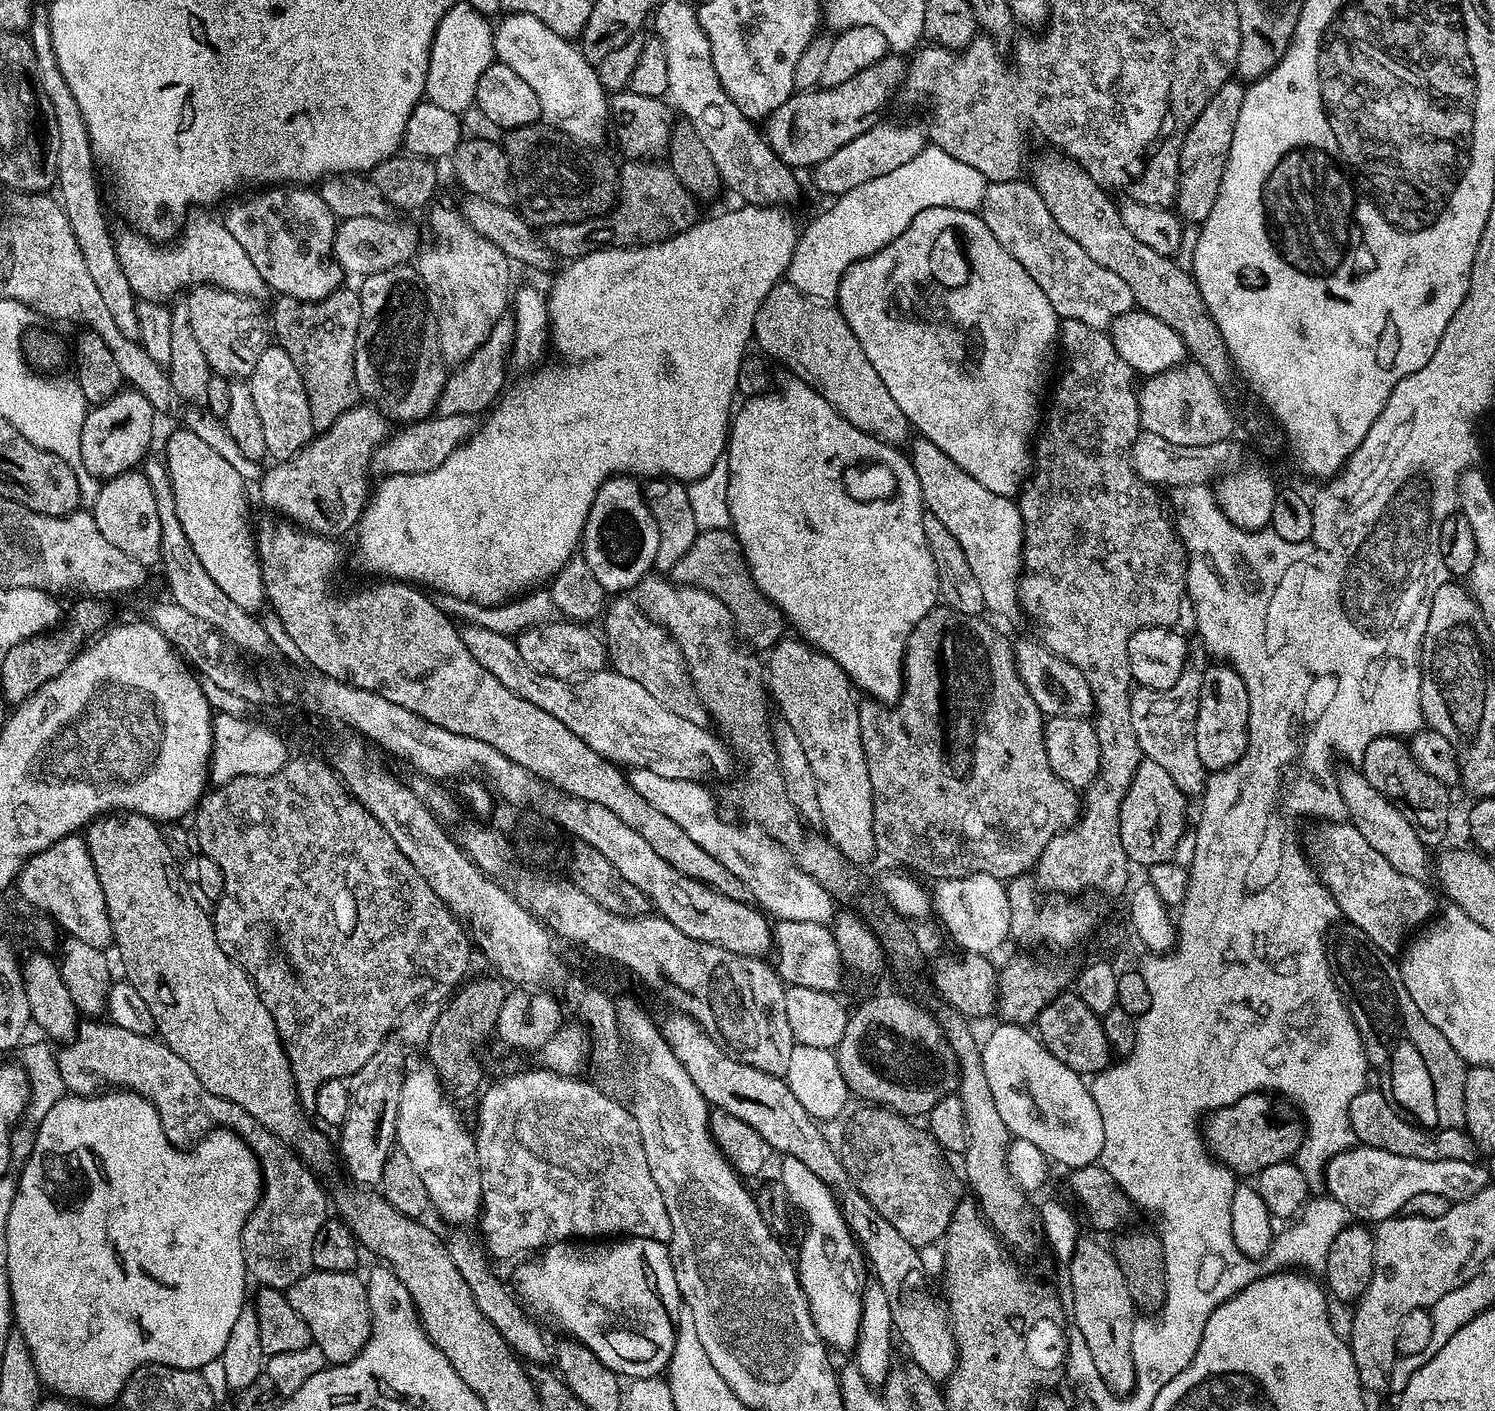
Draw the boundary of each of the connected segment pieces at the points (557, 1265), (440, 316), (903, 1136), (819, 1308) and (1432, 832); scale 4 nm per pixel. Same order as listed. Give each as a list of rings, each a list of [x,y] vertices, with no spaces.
[[[641,1236],[620,1238],[615,1242],[557,1242],[547,1245],[537,1256],[540,1256],[537,1260],[526,1261],[516,1272],[517,1289],[515,1288],[515,1291],[518,1293],[523,1307],[529,1313],[549,1312],[560,1323],[560,1328],[564,1331],[564,1334],[567,1334],[576,1343],[589,1348],[605,1367],[621,1377],[659,1377],[667,1369],[670,1358],[676,1352],[676,1334],[682,1319],[682,1301],[678,1290],[678,1282],[674,1278],[674,1266],[672,1265],[672,1256],[668,1254],[667,1243],[651,1240],[650,1238],[642,1238]]]
[[[438,204],[431,209],[436,244],[430,245],[425,252],[423,249],[415,257],[414,267],[428,290],[432,311],[436,314],[444,363],[459,366],[472,357],[486,338],[490,338],[494,322],[509,311],[513,265],[494,242],[482,238],[482,234],[466,223],[459,207]]]
[[[860,1107],[864,1108],[858,1109],[849,1118],[844,1141],[838,1144],[840,1160],[844,1164],[846,1174],[850,1174],[854,1186],[858,1186],[866,1202],[870,1202],[870,1206],[874,1206],[874,1210],[878,1210],[878,1214],[882,1214],[882,1218],[886,1218],[886,1222],[890,1222],[890,1226],[894,1226],[894,1230],[898,1230],[898,1234],[906,1238],[906,1242],[910,1242],[915,1248],[927,1249],[927,1244],[932,1244],[935,1240],[937,1243],[943,1237],[952,1212],[962,1199],[955,1178],[948,1173],[948,1168],[944,1165],[945,1153],[936,1143],[932,1133],[923,1127],[915,1128],[911,1119],[891,1112],[889,1108]]]
[[[786,1156],[779,1162],[778,1179],[785,1188],[789,1205],[795,1210],[797,1208],[808,1219],[808,1229],[800,1244],[800,1260],[798,1256],[795,1261],[800,1288],[808,1300],[808,1312],[829,1349],[855,1349],[864,1301],[860,1271],[865,1271],[866,1264],[862,1253],[848,1230],[848,1224],[840,1213],[840,1205],[836,1203],[831,1190],[815,1174],[806,1170],[798,1158]]]
[[[1393,735],[1374,738],[1364,751],[1362,771],[1368,782],[1391,801],[1410,826],[1414,826],[1425,846],[1440,844],[1447,838],[1449,789],[1438,782],[1438,778],[1430,778],[1430,774],[1418,766],[1411,747],[1403,739]]]

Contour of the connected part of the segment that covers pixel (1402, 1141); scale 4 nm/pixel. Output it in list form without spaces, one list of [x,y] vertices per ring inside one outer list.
[[[1369,1086],[1350,1102],[1350,1122],[1355,1139],[1361,1145],[1388,1150],[1393,1154],[1406,1155],[1408,1158],[1420,1159],[1453,1159],[1461,1162],[1472,1162],[1477,1159],[1478,1149],[1475,1142],[1468,1137],[1464,1128],[1442,1128],[1429,1130],[1420,1127],[1411,1119],[1405,1118],[1394,1107],[1383,1091],[1375,1092]]]

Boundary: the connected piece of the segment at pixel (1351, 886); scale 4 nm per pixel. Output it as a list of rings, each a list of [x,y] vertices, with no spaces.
[[[1328,822],[1323,827],[1316,836],[1314,867],[1339,906],[1341,917],[1355,928],[1361,928],[1383,952],[1399,953],[1409,937],[1428,924],[1437,911],[1427,883],[1394,870],[1351,822]]]

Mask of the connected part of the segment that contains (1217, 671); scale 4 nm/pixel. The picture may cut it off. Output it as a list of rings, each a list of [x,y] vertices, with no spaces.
[[[1212,662],[1204,668],[1202,690],[1198,702],[1198,718],[1194,726],[1194,742],[1198,745],[1198,758],[1209,773],[1224,772],[1234,766],[1246,754],[1248,745],[1248,719],[1250,698],[1246,682],[1230,665]]]

